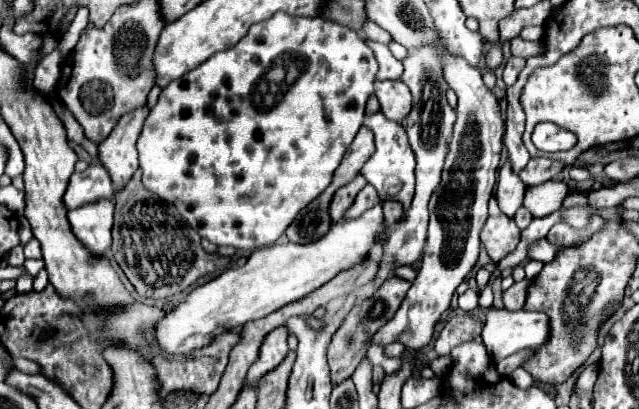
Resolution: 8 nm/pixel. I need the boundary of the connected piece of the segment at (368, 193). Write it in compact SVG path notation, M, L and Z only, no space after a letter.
M367 184L367 186L357 194L353 206L349 208L349 212L347 212L345 216L347 216L347 218L357 218L357 216L361 216L365 210L369 210L369 208L373 208L375 204L381 204L381 202L383 202L383 200L379 198L377 190Z

